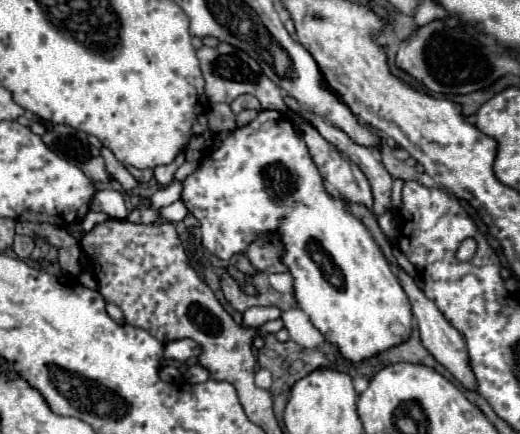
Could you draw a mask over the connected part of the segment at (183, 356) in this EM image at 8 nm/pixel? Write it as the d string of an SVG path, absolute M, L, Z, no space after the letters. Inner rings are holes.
M178 339L178 341L172 341L164 347L166 357L178 359L182 363L186 363L190 359L196 359L200 353L202 353L202 347L198 343L194 343L192 339Z

